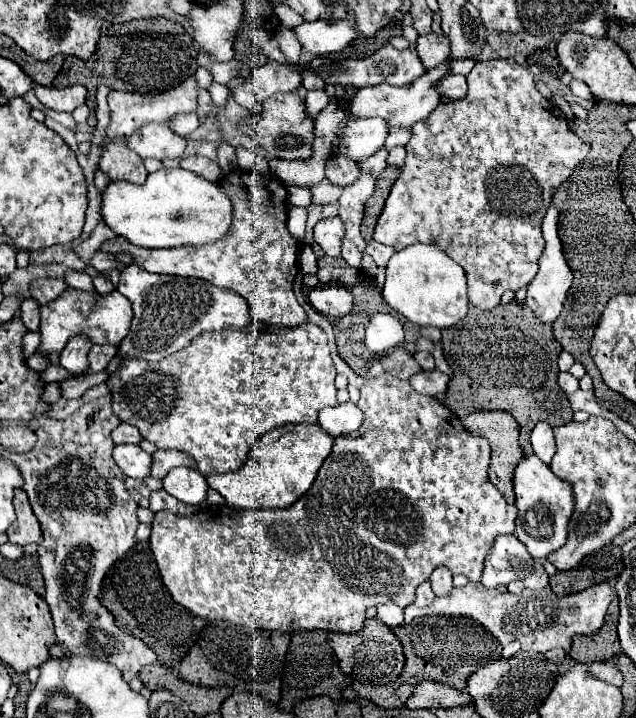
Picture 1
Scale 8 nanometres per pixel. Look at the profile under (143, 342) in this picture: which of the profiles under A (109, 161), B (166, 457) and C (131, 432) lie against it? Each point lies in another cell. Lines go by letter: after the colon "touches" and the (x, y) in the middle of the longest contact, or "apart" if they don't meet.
A: apart
B: apart
C: apart

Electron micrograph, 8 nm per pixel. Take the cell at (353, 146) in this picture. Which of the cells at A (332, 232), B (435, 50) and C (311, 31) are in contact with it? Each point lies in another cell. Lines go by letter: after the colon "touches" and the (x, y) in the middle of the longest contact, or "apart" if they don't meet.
A: apart
B: apart
C: apart

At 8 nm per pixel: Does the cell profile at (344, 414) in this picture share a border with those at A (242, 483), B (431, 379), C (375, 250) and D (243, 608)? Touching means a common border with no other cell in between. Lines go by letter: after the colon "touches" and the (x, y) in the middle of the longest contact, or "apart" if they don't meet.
A: touches (325, 429)
B: apart
C: apart
D: touches (357, 427)

